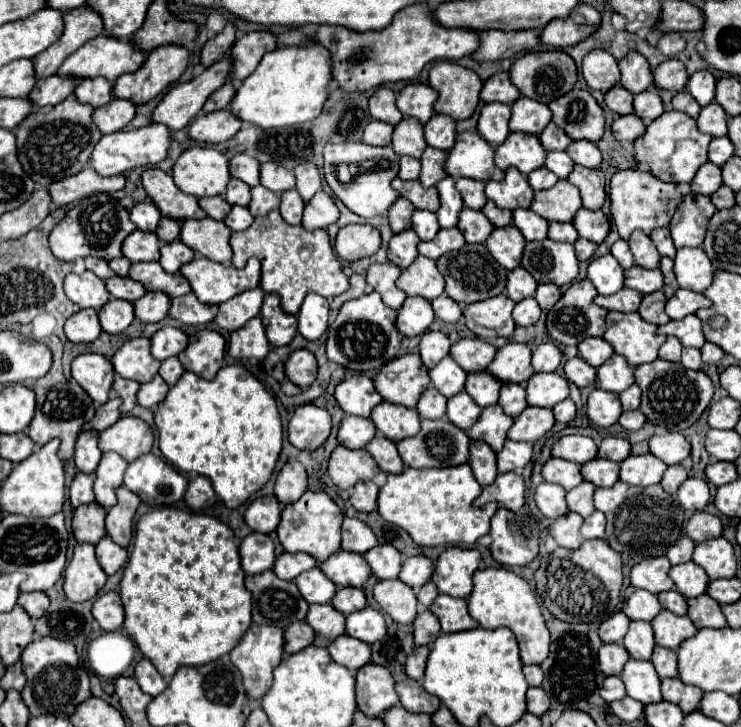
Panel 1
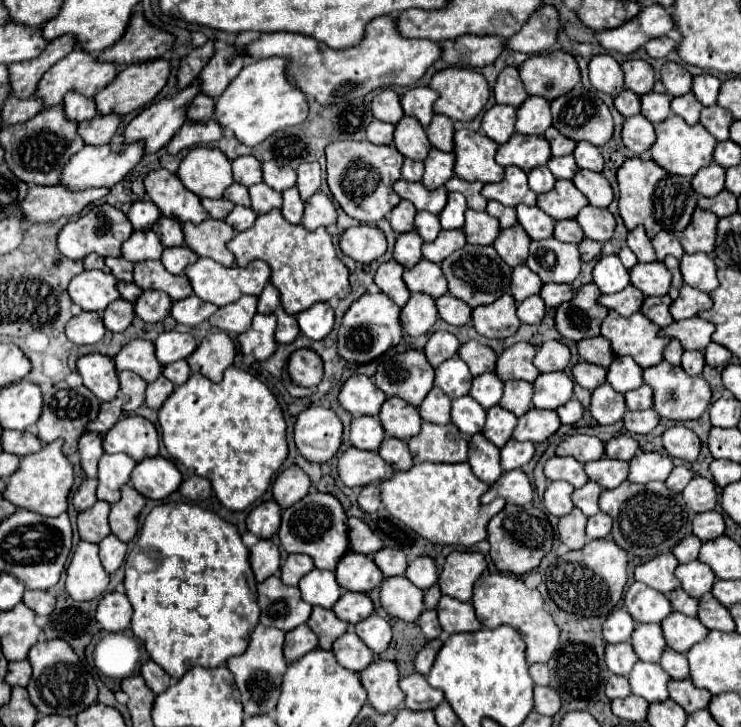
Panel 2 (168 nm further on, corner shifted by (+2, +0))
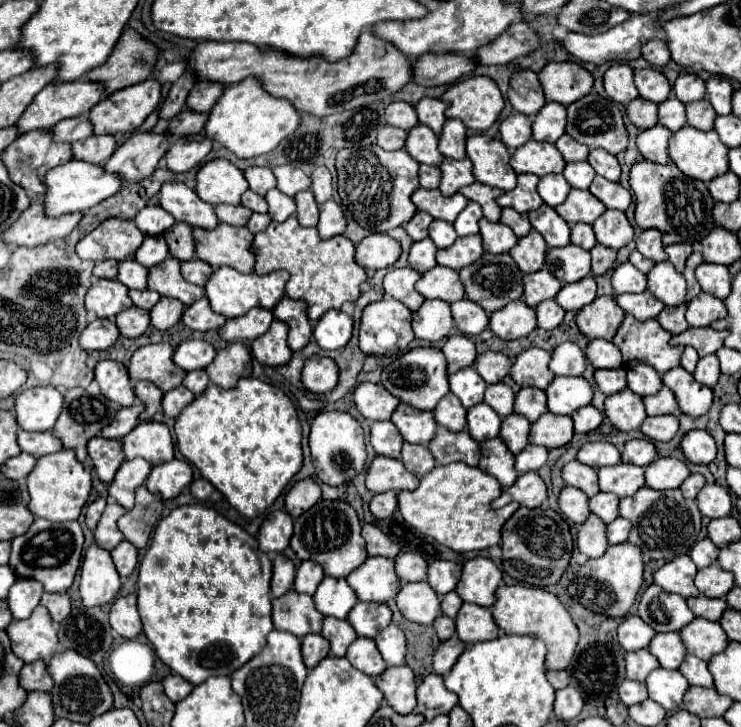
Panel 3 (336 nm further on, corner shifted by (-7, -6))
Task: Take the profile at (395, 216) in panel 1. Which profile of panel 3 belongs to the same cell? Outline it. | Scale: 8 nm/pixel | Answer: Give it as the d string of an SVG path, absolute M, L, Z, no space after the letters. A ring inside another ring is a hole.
M416 212L414 218L410 222L404 224L404 230L410 234L412 240L422 240L424 236L422 234L428 234L428 224L432 222L434 218L426 212Z

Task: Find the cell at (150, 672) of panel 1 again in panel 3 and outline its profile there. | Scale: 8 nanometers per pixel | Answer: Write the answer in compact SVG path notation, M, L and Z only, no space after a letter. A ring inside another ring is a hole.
M170 674L162 680L164 692L172 702L180 702L182 698L186 698L192 692L192 684L186 682L184 678L180 678L178 674Z

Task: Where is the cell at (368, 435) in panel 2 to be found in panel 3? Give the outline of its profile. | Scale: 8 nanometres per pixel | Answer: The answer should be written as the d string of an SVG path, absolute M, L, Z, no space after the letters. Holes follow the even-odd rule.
M374 422L370 428L370 444L380 456L400 458L404 440L392 422Z

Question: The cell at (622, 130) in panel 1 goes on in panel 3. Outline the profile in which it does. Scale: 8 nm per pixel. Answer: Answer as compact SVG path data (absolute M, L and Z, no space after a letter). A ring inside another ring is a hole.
M660 124L642 130L636 138L638 150L642 152L642 156L646 160L658 162L658 164L666 164L668 162L668 138L672 136L672 132Z

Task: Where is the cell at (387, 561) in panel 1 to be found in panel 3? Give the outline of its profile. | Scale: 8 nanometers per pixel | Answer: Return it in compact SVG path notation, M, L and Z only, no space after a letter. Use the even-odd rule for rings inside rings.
M408 552L408 554L398 554L396 556L396 574L398 574L398 580L402 584L408 584L408 582L416 582L416 580L426 580L426 560L416 554L416 552Z

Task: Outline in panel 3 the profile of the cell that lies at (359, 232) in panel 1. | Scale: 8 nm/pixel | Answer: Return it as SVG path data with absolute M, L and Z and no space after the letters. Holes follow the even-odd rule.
M370 234L356 246L356 262L362 268L390 268L400 256L400 244L388 234Z

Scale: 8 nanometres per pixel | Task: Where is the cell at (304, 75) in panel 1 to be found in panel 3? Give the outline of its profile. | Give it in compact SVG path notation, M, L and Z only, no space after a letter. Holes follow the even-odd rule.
M244 78L238 84L228 86L216 106L210 110L206 136L226 146L238 158L252 158L274 150L286 136L298 130L300 122L302 116L300 112L296 112L292 102L274 98L264 90L264 84L260 84L258 78Z

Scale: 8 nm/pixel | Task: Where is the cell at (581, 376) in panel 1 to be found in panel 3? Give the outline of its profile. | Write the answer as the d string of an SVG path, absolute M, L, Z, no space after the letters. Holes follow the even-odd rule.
M614 368L614 370L596 370L594 372L596 386L604 394L614 394L626 388L626 378L624 378L624 368Z

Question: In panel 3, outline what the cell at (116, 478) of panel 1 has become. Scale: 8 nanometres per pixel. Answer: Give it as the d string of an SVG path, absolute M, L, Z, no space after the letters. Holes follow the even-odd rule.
M142 458L124 460L108 488L108 496L112 496L120 506L130 510L134 506L134 490L144 484L150 470L152 466Z

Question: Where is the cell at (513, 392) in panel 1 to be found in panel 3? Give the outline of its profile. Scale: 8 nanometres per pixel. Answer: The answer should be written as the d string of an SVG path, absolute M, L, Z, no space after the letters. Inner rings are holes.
M522 388L516 394L514 412L526 416L530 422L536 422L544 412L548 412L544 390L540 390L540 388Z

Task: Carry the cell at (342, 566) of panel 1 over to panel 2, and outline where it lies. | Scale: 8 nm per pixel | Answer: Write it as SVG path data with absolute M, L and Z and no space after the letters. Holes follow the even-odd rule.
M347 552L339 560L335 574L339 586L349 592L369 592L379 588L383 582L383 572L375 566L373 558L357 552Z

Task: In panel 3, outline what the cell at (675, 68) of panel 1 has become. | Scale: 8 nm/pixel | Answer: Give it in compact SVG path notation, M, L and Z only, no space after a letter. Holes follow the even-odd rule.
M684 72L674 82L674 94L684 104L696 102L696 100L702 100L704 98L706 84L704 84L704 80L700 76L696 76L692 72Z

